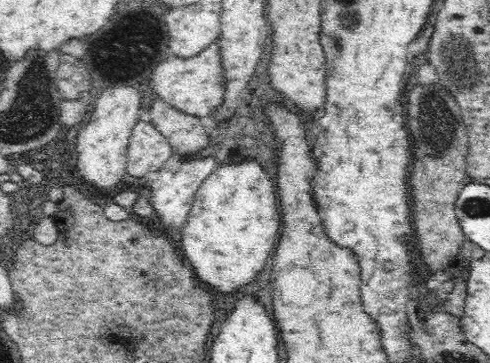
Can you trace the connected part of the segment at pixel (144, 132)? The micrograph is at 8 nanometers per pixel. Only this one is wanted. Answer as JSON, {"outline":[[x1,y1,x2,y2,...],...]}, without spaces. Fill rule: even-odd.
{"outline":[[142,115,135,123,126,149,126,176,148,176,173,155,170,141]]}

